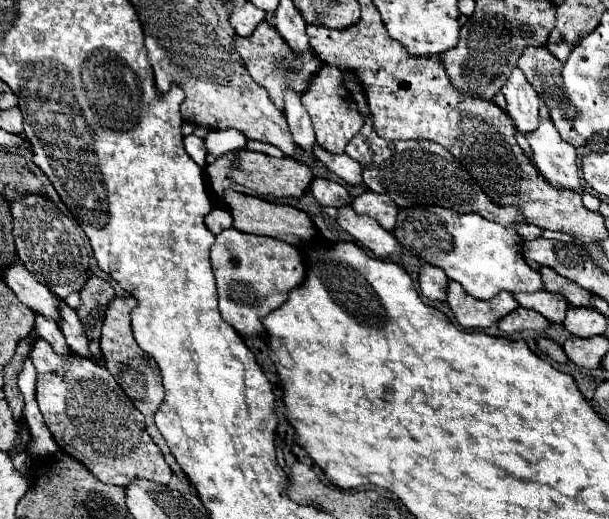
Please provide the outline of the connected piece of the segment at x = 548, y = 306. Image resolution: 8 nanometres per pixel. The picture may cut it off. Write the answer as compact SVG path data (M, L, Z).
M547 290L531 292L531 294L529 292L515 292L513 296L519 302L519 306L535 310L551 322L561 322L567 308L569 308L569 304L567 304L567 300L563 300L563 296L551 294Z

